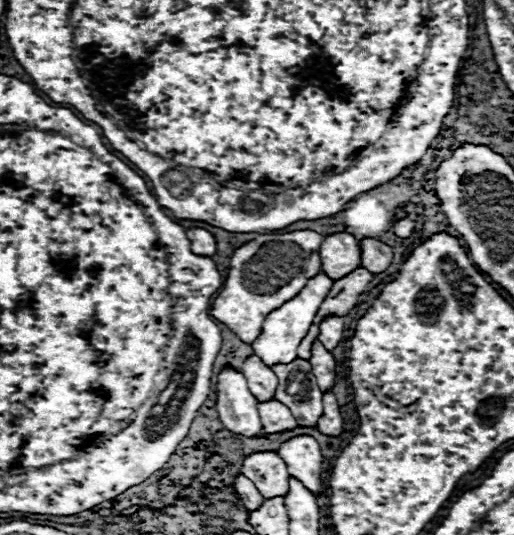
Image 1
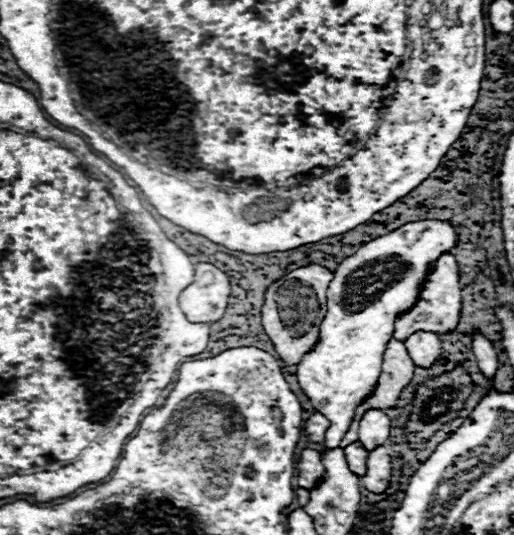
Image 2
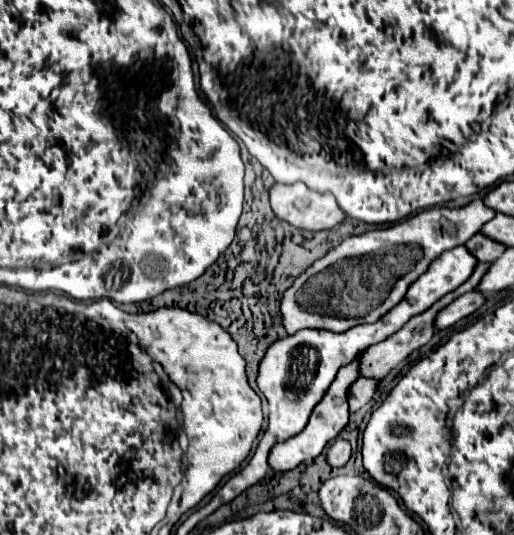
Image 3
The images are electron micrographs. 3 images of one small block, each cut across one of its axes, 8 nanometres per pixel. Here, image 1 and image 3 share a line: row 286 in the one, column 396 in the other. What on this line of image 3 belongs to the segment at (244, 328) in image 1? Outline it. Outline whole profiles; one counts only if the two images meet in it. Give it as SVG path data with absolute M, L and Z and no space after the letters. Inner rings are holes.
M476 198L462 208L424 210L388 228L376 228L360 236L346 238L300 276L296 276L292 286L282 294L280 312L286 332L294 334L302 328L346 332L358 324L378 320L402 300L408 284L422 276L434 258L450 248L466 244L466 240L478 234L482 224L486 224L492 216L494 210L486 208L482 200ZM442 218L456 226L454 236L444 232L440 224Z

